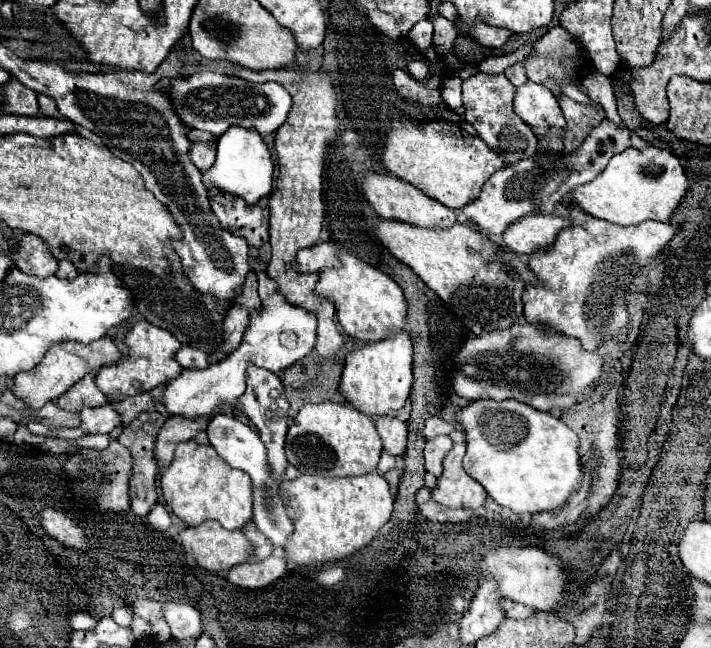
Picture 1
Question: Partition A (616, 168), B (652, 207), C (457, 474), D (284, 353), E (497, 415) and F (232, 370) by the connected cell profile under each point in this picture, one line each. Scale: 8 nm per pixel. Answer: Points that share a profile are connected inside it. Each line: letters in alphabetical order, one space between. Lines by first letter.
A B
C
D F
E

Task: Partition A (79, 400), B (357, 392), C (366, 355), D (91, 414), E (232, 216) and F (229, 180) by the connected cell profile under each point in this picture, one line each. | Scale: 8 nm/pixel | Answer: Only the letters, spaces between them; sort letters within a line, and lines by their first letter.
A
B C
D
E
F

